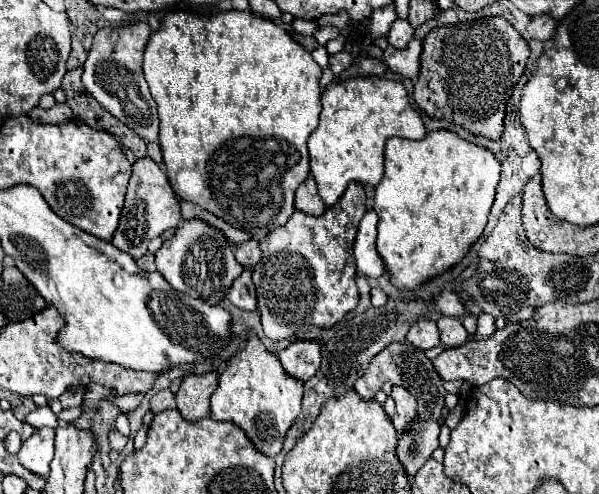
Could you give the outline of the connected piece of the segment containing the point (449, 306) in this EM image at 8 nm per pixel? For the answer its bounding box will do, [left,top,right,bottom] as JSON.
[435,291,467,317]

